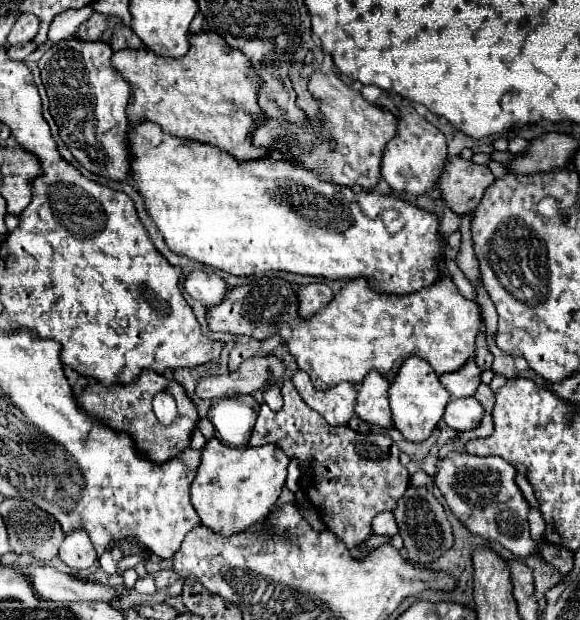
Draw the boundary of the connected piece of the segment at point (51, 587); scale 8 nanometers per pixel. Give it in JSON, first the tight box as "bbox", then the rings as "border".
{"bbox":[27,567,117,603],"border":[[[27,567],[27,575],[33,583],[35,593],[41,599],[51,599],[59,603],[73,603],[73,601],[107,601],[111,603],[117,599],[113,587],[95,585],[87,581],[79,581],[71,575],[59,573],[53,567]]]}

